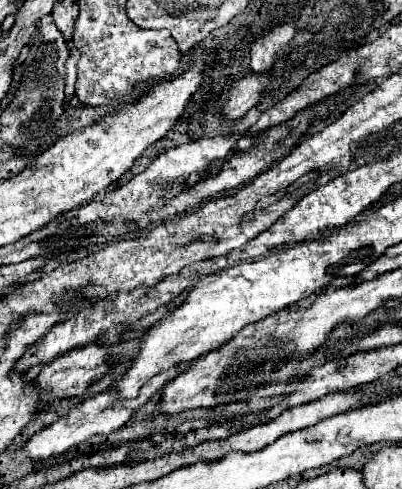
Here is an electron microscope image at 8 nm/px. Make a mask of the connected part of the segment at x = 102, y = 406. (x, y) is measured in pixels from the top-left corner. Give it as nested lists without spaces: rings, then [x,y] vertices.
[[[171,368],[171,370],[163,372],[163,374],[159,374],[159,378],[155,378],[155,384],[153,384],[153,380],[151,380],[151,384],[147,384],[147,386],[153,386],[153,388],[147,390],[147,386],[145,386],[143,392],[141,392],[137,398],[133,398],[133,400],[119,398],[119,394],[117,394],[113,388],[107,388],[105,392],[101,392],[101,394],[97,394],[97,396],[85,400],[85,404],[77,404],[75,408],[69,410],[67,416],[63,416],[63,418],[57,420],[55,424],[47,426],[47,428],[41,430],[39,434],[35,434],[35,436],[29,440],[29,444],[23,448],[23,452],[29,454],[33,460],[45,460],[45,458],[51,458],[51,456],[59,456],[59,454],[63,454],[65,450],[69,450],[69,448],[73,448],[73,446],[77,446],[77,444],[81,444],[81,442],[85,442],[85,440],[97,436],[97,434],[101,434],[101,436],[111,434],[113,430],[121,428],[121,426],[131,418],[131,414],[133,414],[139,406],[143,406],[155,392],[159,392],[159,390],[163,388],[163,384],[171,382],[177,374],[179,374],[179,368]]]

